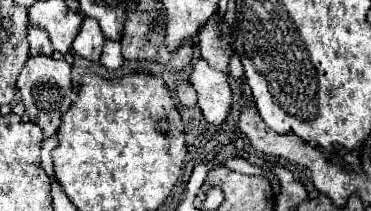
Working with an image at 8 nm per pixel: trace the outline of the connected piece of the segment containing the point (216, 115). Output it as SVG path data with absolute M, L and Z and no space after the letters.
M204 59L194 63L190 83L198 93L198 107L208 123L222 125L232 109L232 89L228 75L212 69Z

